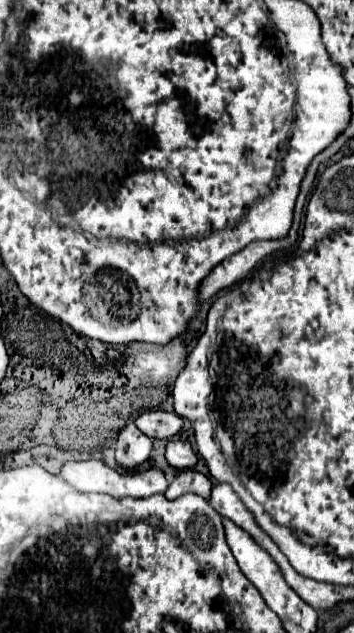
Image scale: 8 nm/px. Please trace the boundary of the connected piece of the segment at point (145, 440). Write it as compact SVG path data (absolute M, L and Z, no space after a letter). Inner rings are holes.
M128 422L124 430L118 434L116 442L116 460L122 468L132 470L144 460L148 460L152 450L152 438L136 428L134 422Z

